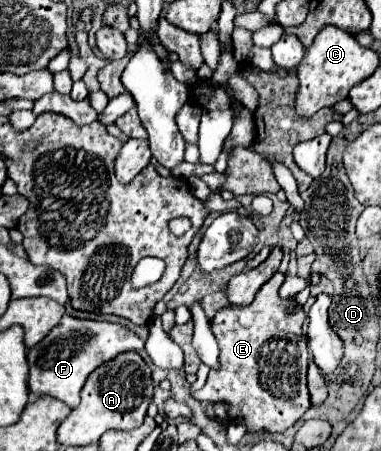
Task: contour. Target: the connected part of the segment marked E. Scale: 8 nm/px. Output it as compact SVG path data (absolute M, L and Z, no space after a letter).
M275 273L255 295L255 301L251 305L227 305L215 313L211 319L211 331L219 341L219 367L209 371L207 383L203 389L195 393L195 399L209 401L209 403L225 403L229 423L245 425L249 433L255 431L267 431L267 433L279 433L289 429L297 419L303 417L303 413L311 407L309 391L307 391L307 345L305 345L305 333L303 333L303 321L305 311L295 303L295 297L283 299L279 295L279 289L285 281L283 273Z

